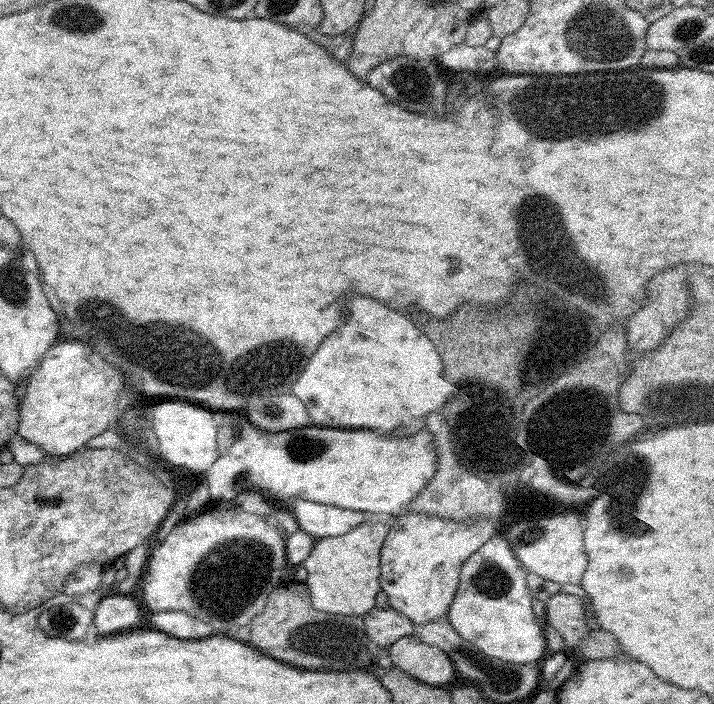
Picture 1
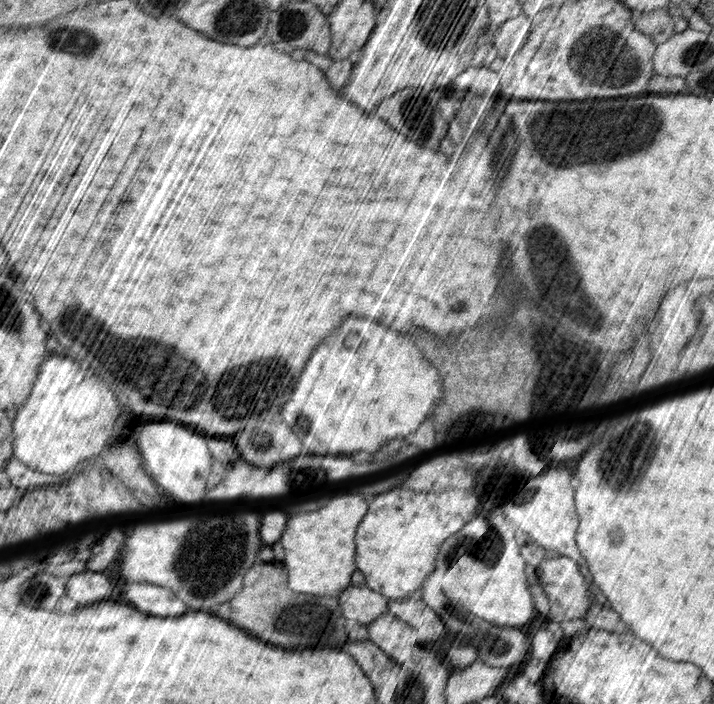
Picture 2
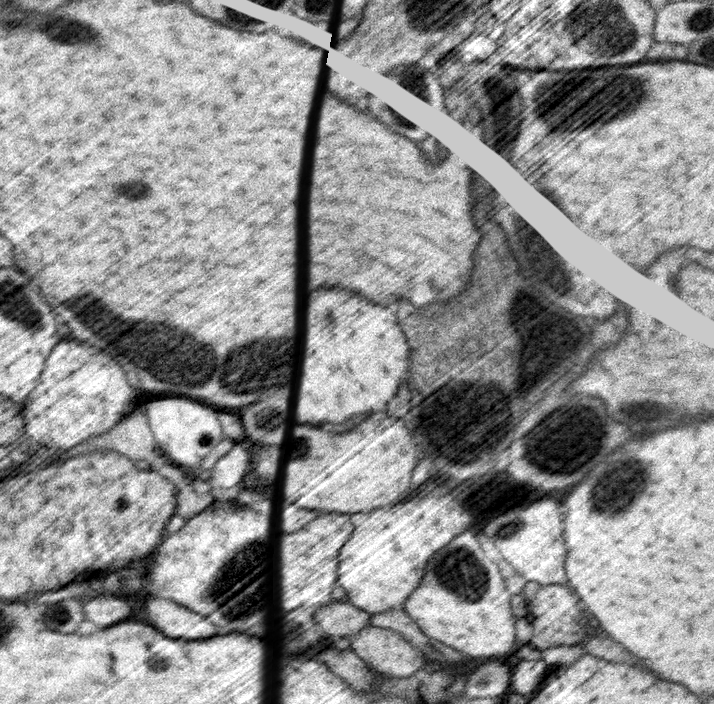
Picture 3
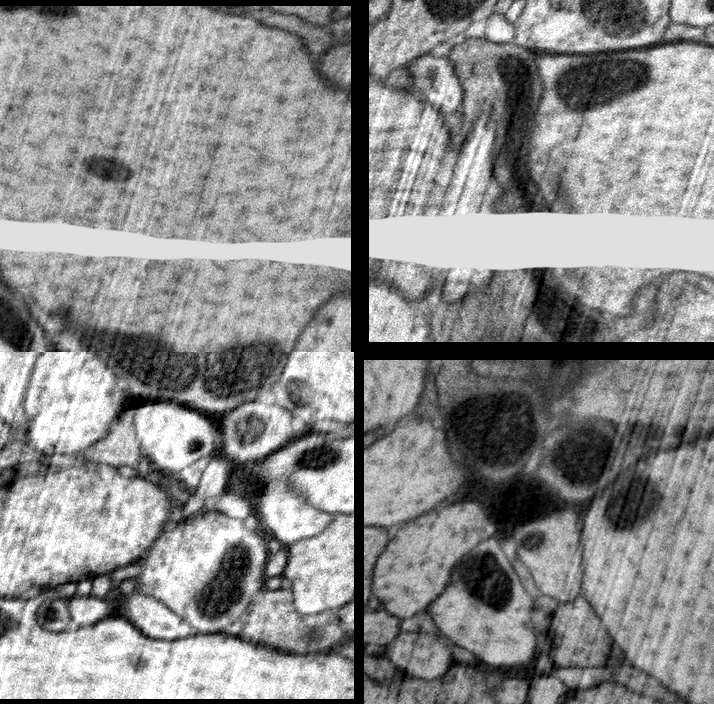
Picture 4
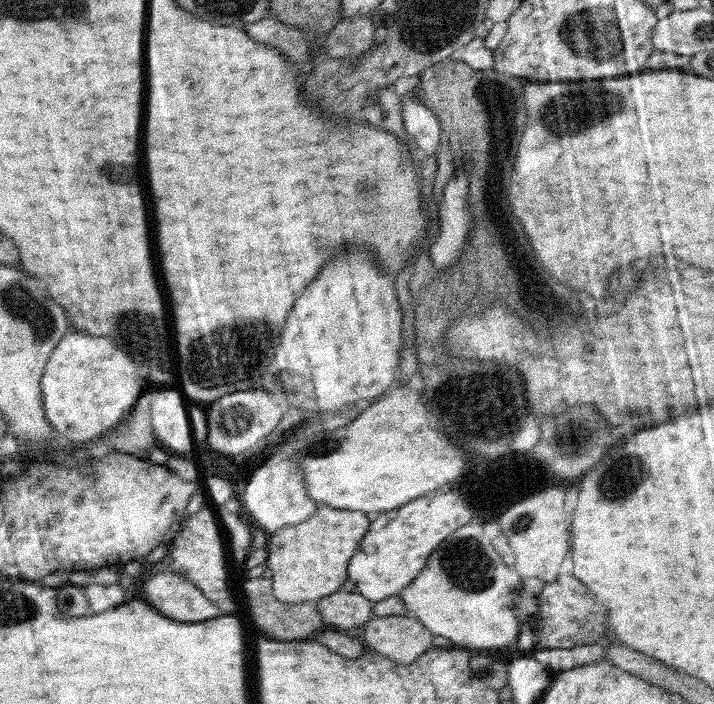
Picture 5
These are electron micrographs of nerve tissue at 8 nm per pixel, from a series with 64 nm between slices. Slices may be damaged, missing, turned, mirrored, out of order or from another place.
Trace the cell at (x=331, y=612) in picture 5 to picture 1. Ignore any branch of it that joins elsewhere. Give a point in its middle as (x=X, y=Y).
(x=384, y=626)

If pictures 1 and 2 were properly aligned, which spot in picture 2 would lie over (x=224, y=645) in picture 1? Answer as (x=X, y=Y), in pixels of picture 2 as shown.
(x=202, y=626)

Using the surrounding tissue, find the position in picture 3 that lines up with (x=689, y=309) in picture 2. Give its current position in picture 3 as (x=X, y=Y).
(x=679, y=282)

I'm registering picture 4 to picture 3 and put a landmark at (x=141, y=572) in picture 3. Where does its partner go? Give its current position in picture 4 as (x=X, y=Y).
(x=127, y=575)

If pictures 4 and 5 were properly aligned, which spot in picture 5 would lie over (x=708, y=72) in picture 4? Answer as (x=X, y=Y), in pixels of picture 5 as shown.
(x=693, y=101)

